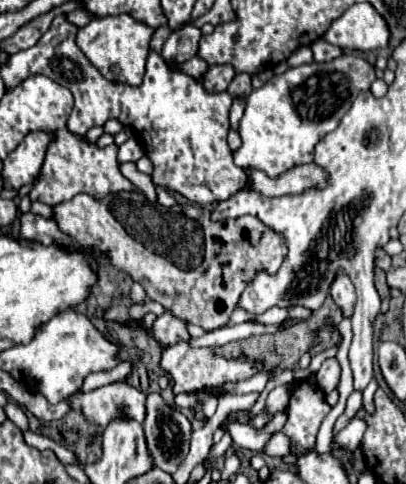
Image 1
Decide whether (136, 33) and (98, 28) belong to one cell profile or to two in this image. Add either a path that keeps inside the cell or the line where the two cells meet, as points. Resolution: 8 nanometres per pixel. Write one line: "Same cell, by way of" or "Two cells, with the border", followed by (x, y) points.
Same cell, by way of (132, 28), (111, 31), (106, 22)

